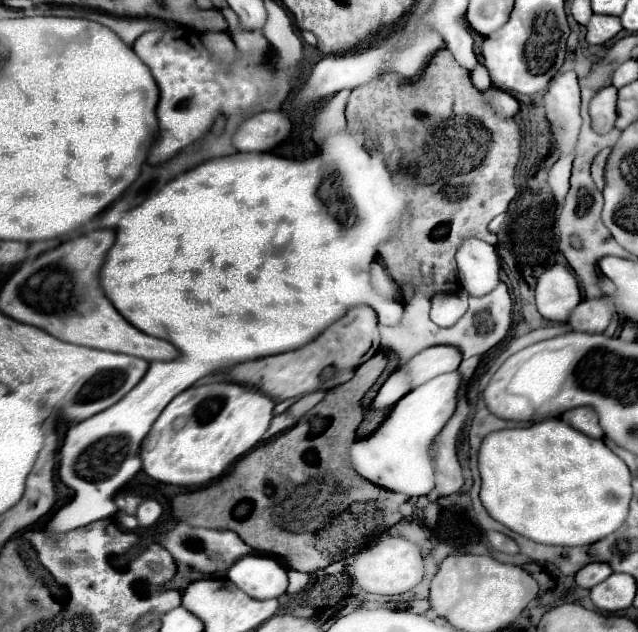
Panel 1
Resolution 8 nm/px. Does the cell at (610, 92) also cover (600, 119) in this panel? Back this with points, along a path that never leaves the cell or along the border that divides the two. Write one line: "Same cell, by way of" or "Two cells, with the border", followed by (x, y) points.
Same cell, by way of (598, 106)

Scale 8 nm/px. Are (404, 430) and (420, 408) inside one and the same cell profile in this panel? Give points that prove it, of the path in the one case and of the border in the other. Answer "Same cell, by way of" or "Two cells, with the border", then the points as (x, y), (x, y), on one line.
Same cell, by way of (415, 419)

